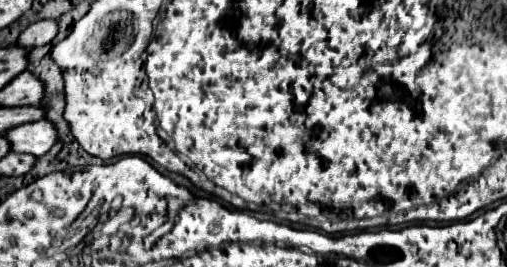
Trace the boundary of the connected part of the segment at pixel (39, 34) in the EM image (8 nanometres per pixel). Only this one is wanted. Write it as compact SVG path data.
M43 19L37 21L33 25L29 25L21 35L17 45L25 47L25 49L33 49L33 47L43 47L47 43L51 43L57 35L57 21L53 19Z

